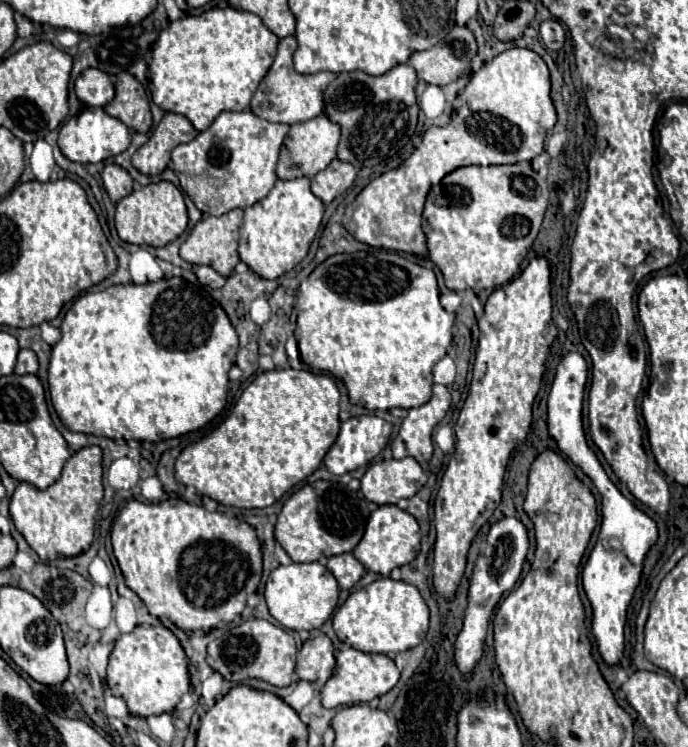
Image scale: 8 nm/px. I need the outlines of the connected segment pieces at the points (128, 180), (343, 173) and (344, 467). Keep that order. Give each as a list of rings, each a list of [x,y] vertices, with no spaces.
[[[108,162],[102,170],[102,182],[112,202],[122,200],[122,196],[128,196],[132,192],[132,176],[118,164]]]
[[[332,160],[328,168],[324,168],[312,178],[312,192],[324,204],[330,204],[336,196],[344,194],[354,184],[356,174],[358,174],[358,168],[352,166],[350,162]]]
[[[378,416],[350,418],[342,424],[336,442],[330,446],[328,454],[324,456],[324,464],[332,474],[346,474],[346,472],[358,470],[360,466],[366,466],[368,462],[372,462],[382,452],[382,448],[390,440],[390,434],[392,434],[392,424],[378,418]]]

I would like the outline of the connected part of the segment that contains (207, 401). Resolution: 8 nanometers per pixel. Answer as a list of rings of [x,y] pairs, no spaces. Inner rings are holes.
[[[162,278],[156,282],[148,282],[148,284],[118,284],[118,286],[110,286],[106,290],[100,290],[100,292],[86,292],[86,294],[78,296],[76,302],[70,306],[70,310],[66,312],[62,326],[60,326],[60,332],[62,332],[62,338],[52,348],[48,386],[50,386],[50,398],[52,398],[56,414],[60,416],[62,424],[66,428],[70,428],[72,432],[106,436],[112,440],[160,442],[160,440],[176,438],[176,436],[182,436],[186,432],[192,432],[192,430],[206,426],[226,406],[228,370],[236,362],[238,336],[236,336],[236,330],[230,324],[224,308],[210,296],[208,288],[204,288],[200,284],[192,284],[184,278]]]

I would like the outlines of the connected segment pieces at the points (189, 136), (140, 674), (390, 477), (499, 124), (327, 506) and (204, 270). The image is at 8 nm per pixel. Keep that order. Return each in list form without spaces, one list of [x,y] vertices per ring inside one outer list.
[[[168,112],[152,132],[150,140],[136,150],[132,156],[134,168],[138,168],[142,174],[158,176],[164,172],[164,168],[170,162],[170,154],[178,144],[190,142],[198,136],[198,130],[192,126],[192,122],[182,116]]]
[[[140,624],[130,634],[122,634],[116,640],[114,650],[110,652],[106,682],[110,692],[122,698],[134,716],[148,718],[154,714],[172,712],[182,694],[190,688],[188,658],[178,638],[168,628]]]
[[[392,458],[372,464],[360,480],[360,490],[374,504],[396,504],[402,498],[412,498],[426,480],[424,470],[414,458]]]
[[[510,48],[498,54],[470,78],[464,98],[472,112],[468,118],[454,118],[448,126],[430,126],[410,158],[372,180],[346,206],[342,224],[358,242],[422,256],[426,254],[426,236],[420,218],[426,194],[437,181],[440,184],[446,174],[460,166],[518,164],[544,152],[546,134],[556,124],[556,110],[550,100],[548,66],[534,50]]]
[[[306,484],[284,502],[282,512],[278,514],[274,538],[294,562],[318,562],[336,554],[344,554],[362,540],[370,514],[366,498],[360,492],[354,492],[350,488],[348,492],[344,492],[340,486],[336,488],[332,484],[328,484],[328,492],[336,494],[320,496],[314,486]]]
[[[194,266],[194,274],[198,276],[200,284],[210,286],[210,288],[222,288],[226,284],[226,276],[218,274],[214,268],[210,266]]]

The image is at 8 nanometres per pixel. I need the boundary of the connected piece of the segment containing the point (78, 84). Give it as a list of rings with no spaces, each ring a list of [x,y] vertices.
[[[88,68],[76,78],[74,92],[86,106],[106,106],[114,98],[114,84],[108,82],[106,72]]]

